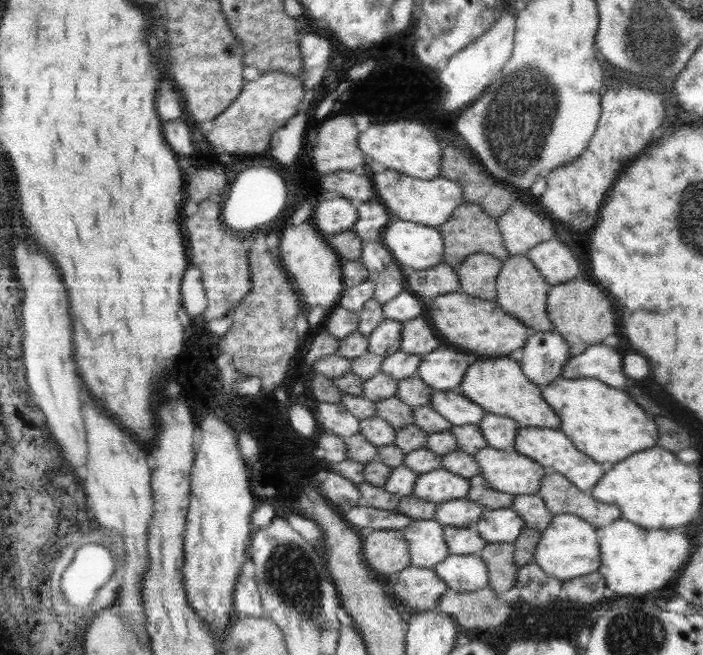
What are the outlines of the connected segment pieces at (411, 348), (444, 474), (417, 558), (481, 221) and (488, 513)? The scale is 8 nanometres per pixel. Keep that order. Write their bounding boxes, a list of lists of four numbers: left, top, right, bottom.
[[400,314,440,356],[411,467,469,503],[402,519,450,568],[437,203,512,268],[473,507,525,543]]

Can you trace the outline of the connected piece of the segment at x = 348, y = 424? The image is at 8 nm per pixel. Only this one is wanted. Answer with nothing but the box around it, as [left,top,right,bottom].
[315,403,360,437]

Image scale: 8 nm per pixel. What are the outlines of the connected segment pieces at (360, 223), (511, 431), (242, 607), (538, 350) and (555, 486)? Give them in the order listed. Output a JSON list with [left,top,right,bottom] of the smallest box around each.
[[353,200,394,241],[478,413,522,450],[233,573,265,618],[520,331,572,386],[536,472,623,529]]

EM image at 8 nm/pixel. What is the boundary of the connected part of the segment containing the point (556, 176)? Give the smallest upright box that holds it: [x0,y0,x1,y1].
[539,82,666,232]

